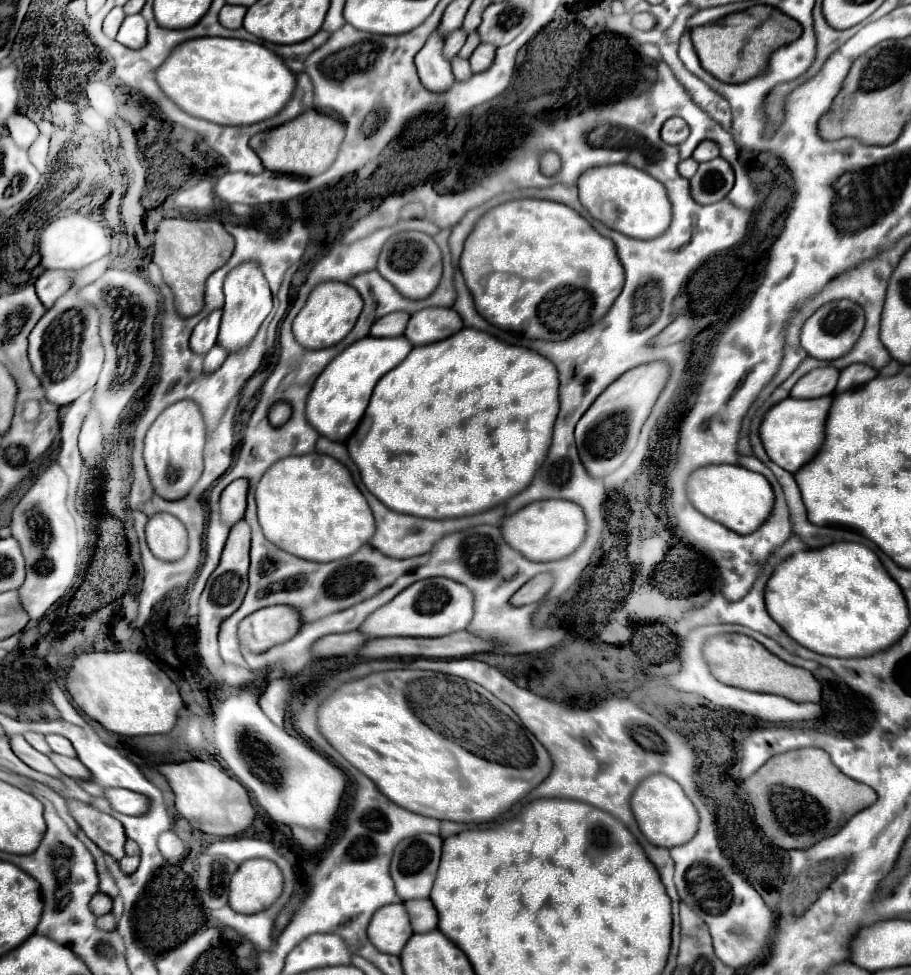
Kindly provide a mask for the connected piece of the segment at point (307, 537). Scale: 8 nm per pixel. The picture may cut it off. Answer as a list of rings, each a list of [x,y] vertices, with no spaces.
[[[306,454],[278,460],[256,488],[258,522],[264,536],[280,550],[314,562],[346,558],[376,532],[372,510],[356,488],[350,470],[332,456]]]

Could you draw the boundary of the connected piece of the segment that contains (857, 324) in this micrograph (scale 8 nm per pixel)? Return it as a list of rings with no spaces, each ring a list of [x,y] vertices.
[[[838,300],[838,302],[828,302],[826,306],[818,308],[808,320],[806,324],[802,326],[802,334],[800,334],[800,342],[802,342],[802,348],[818,358],[818,360],[836,360],[836,358],[842,358],[846,356],[854,344],[858,342],[862,330],[864,330],[864,310],[850,302],[850,300]]]

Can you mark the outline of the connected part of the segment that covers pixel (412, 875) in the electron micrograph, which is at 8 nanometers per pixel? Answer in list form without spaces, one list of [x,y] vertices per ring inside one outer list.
[[[420,834],[414,838],[406,838],[396,846],[390,874],[396,884],[396,894],[400,896],[402,902],[430,896],[432,882],[436,878],[436,870],[438,870],[438,862],[440,862],[440,852],[442,852],[442,838],[432,836],[432,834]]]

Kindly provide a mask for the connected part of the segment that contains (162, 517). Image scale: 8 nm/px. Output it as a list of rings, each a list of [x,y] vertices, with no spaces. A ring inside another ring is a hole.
[[[166,512],[154,514],[148,520],[146,540],[150,552],[164,562],[176,562],[188,552],[188,532],[184,524]]]

